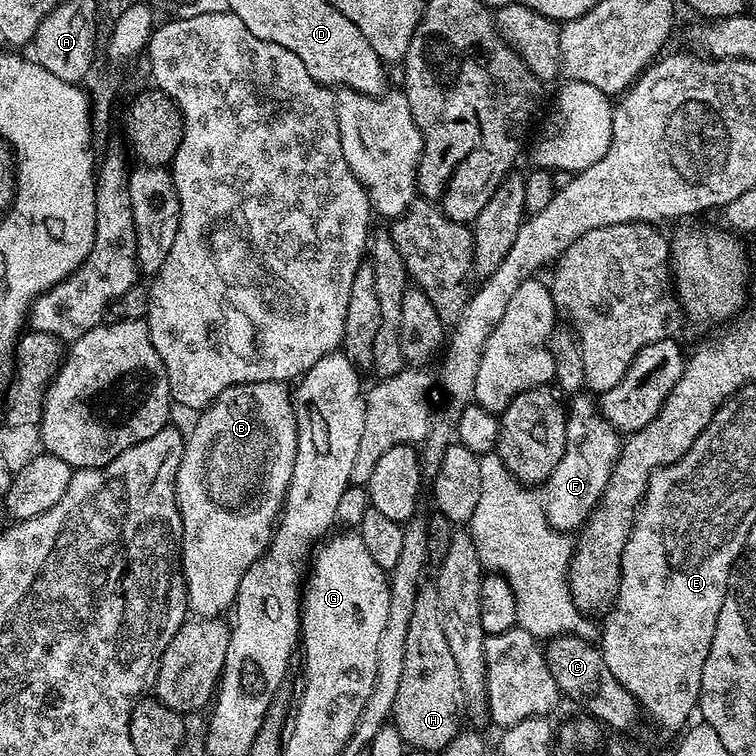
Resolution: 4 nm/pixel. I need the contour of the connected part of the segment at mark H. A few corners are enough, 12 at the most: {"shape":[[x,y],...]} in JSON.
{"shape":[[438,590],[416,595],[390,724],[440,754],[464,687]]}

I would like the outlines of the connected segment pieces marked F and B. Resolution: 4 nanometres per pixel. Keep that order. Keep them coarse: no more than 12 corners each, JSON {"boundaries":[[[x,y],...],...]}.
{"boundaries":[[[591,395],[571,397],[566,450],[542,485],[572,534],[599,504],[622,440]],[[287,383],[235,384],[184,441],[191,611],[233,607],[294,474]]]}

